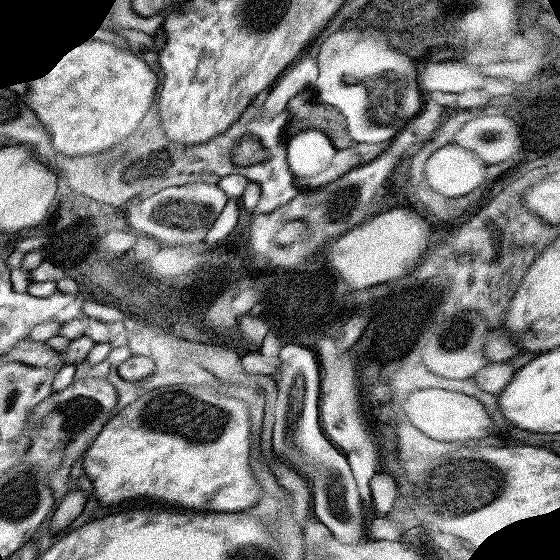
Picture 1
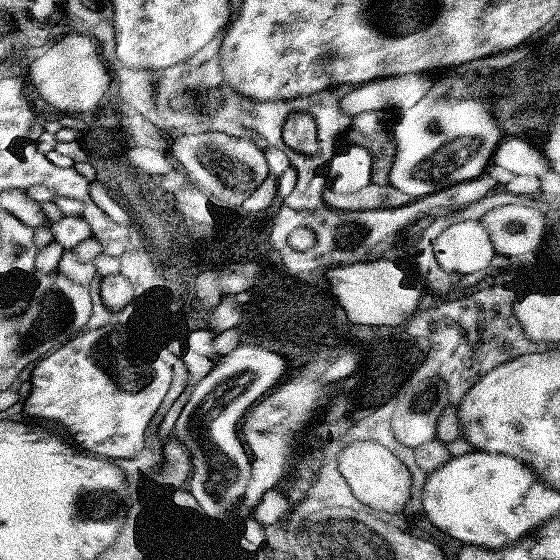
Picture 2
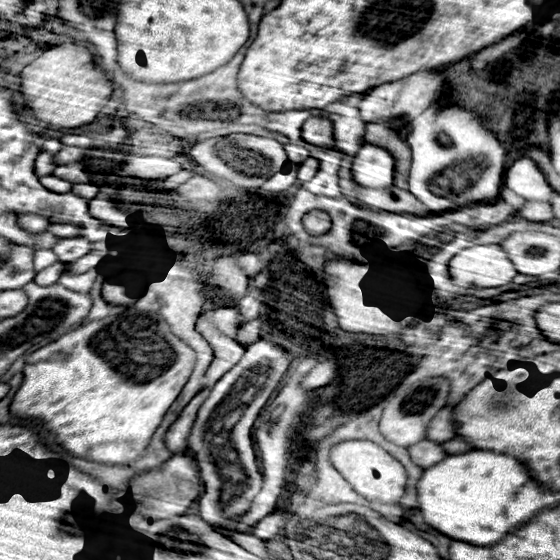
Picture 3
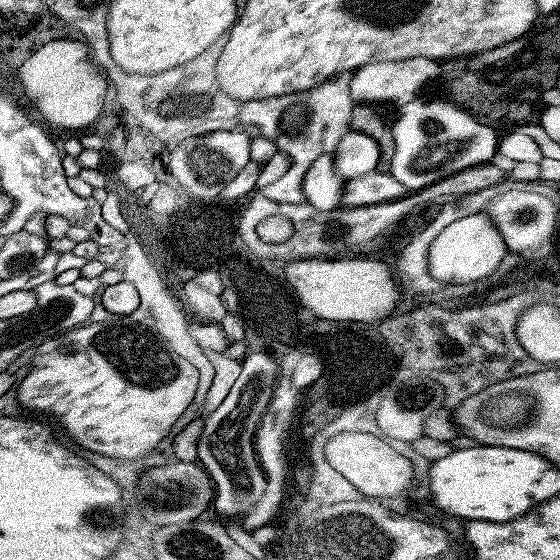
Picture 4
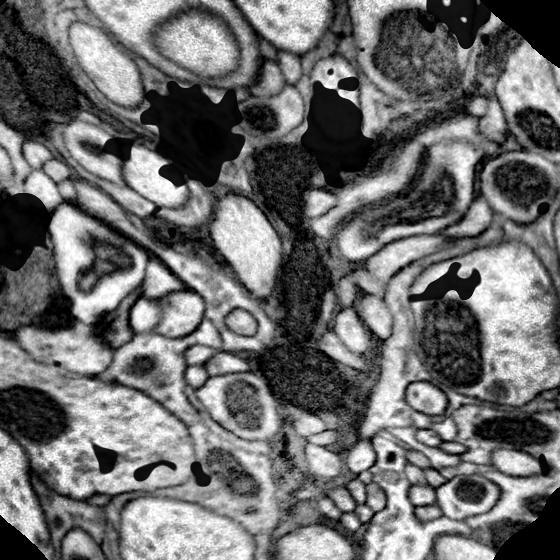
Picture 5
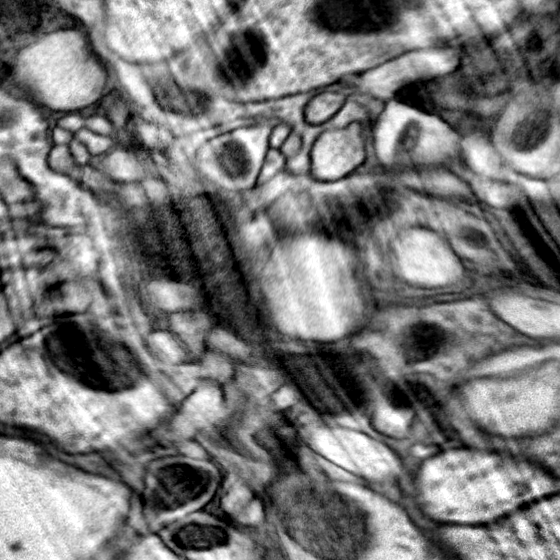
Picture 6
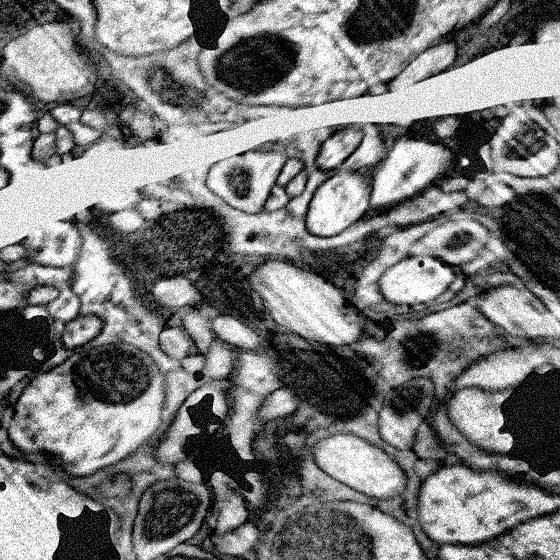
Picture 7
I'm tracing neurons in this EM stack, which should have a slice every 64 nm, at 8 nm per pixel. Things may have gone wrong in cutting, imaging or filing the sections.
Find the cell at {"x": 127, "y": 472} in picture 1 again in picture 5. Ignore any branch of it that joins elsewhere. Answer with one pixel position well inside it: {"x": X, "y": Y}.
{"x": 521, "y": 359}

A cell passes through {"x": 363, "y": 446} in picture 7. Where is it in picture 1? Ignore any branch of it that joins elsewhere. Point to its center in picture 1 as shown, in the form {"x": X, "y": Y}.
{"x": 441, "y": 415}

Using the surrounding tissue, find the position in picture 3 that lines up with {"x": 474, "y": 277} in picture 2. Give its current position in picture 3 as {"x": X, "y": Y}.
{"x": 500, "y": 291}

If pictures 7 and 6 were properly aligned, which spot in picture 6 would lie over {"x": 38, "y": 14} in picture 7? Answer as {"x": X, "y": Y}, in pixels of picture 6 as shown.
{"x": 46, "y": 21}

